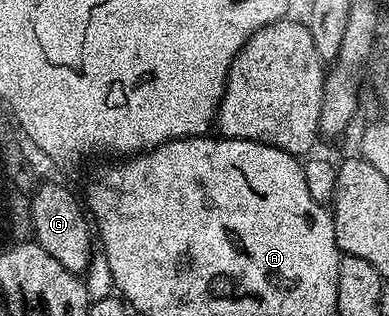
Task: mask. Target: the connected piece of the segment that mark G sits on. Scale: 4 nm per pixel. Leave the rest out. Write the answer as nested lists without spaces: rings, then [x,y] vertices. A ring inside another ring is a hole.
[[[58,182],[39,183],[29,199],[31,231],[35,243],[52,255],[60,266],[70,273],[83,275],[87,266],[94,259],[92,228],[81,204],[75,194]]]

